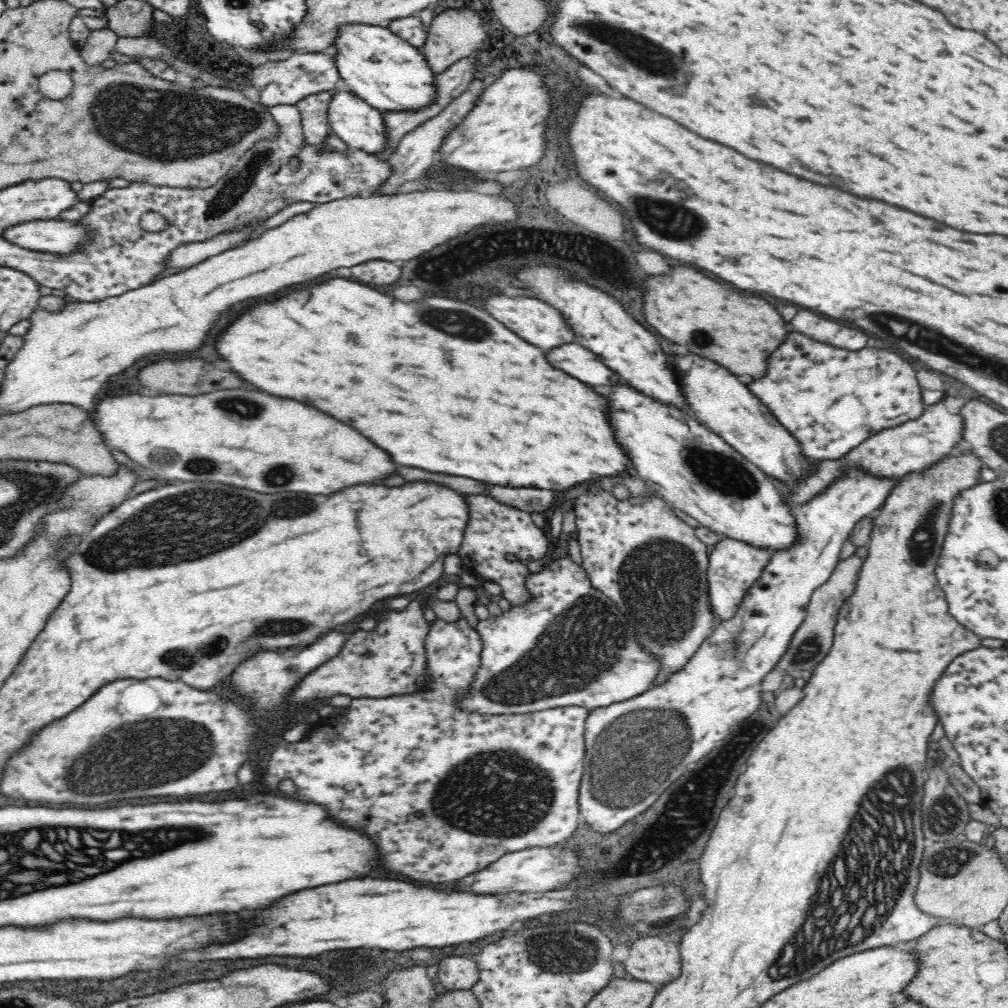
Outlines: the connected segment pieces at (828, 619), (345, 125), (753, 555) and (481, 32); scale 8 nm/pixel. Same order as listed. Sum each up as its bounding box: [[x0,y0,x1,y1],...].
[[776,554,864,678],[328,87,390,155],[707,538,772,628],[424,8,492,74]]

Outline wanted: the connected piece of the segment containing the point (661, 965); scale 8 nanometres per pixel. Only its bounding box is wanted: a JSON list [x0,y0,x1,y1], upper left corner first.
[624,936,682,984]

